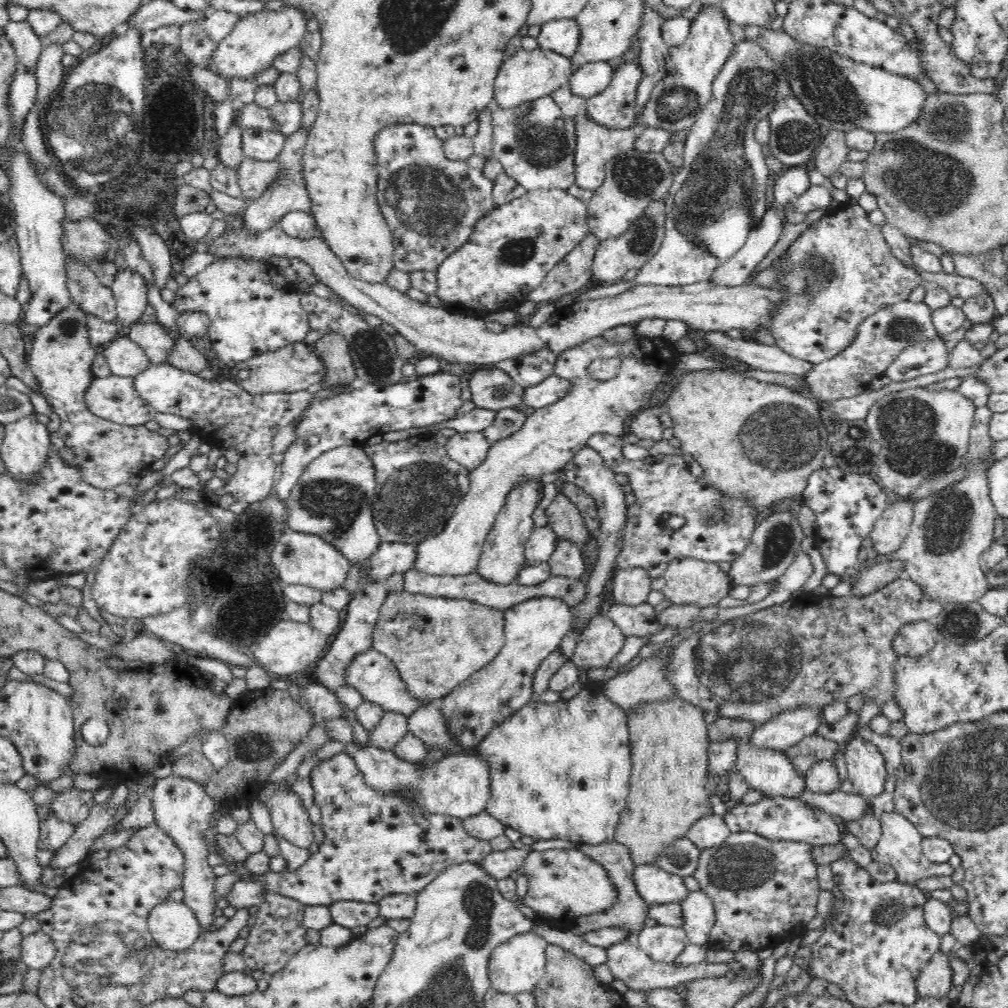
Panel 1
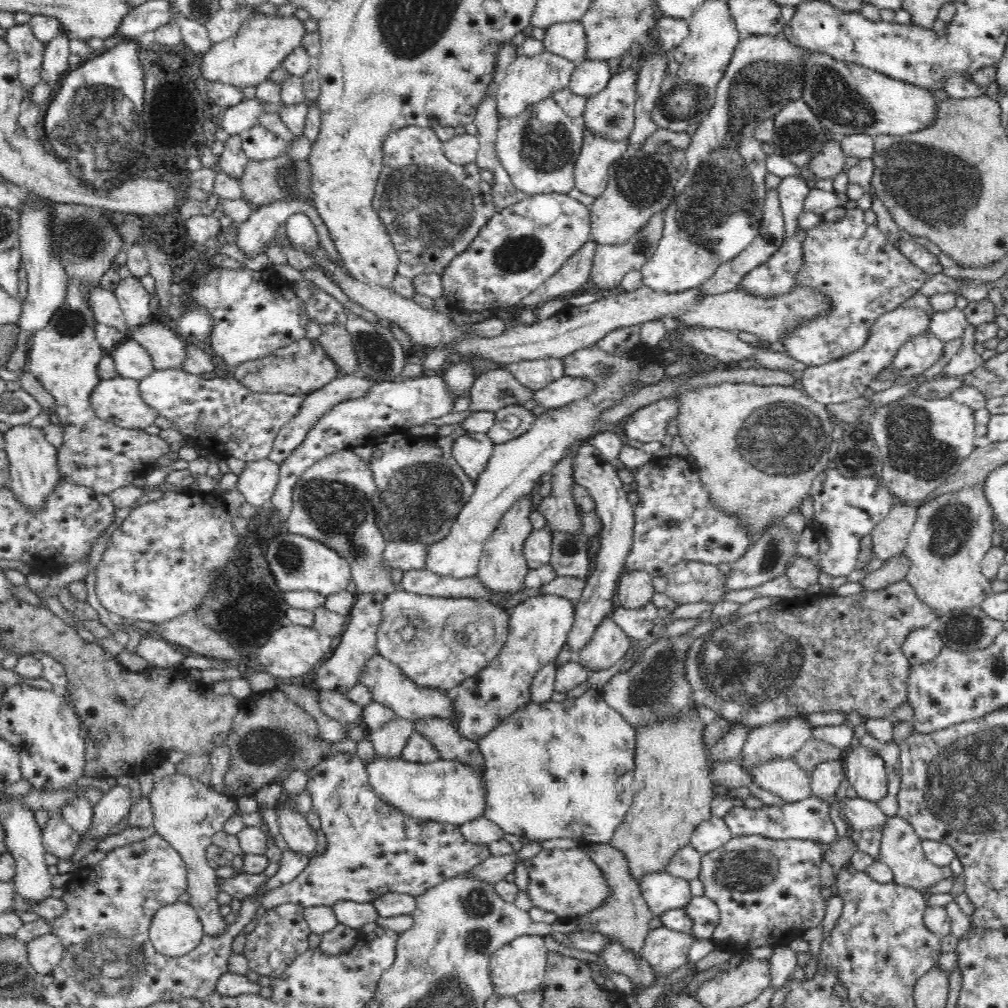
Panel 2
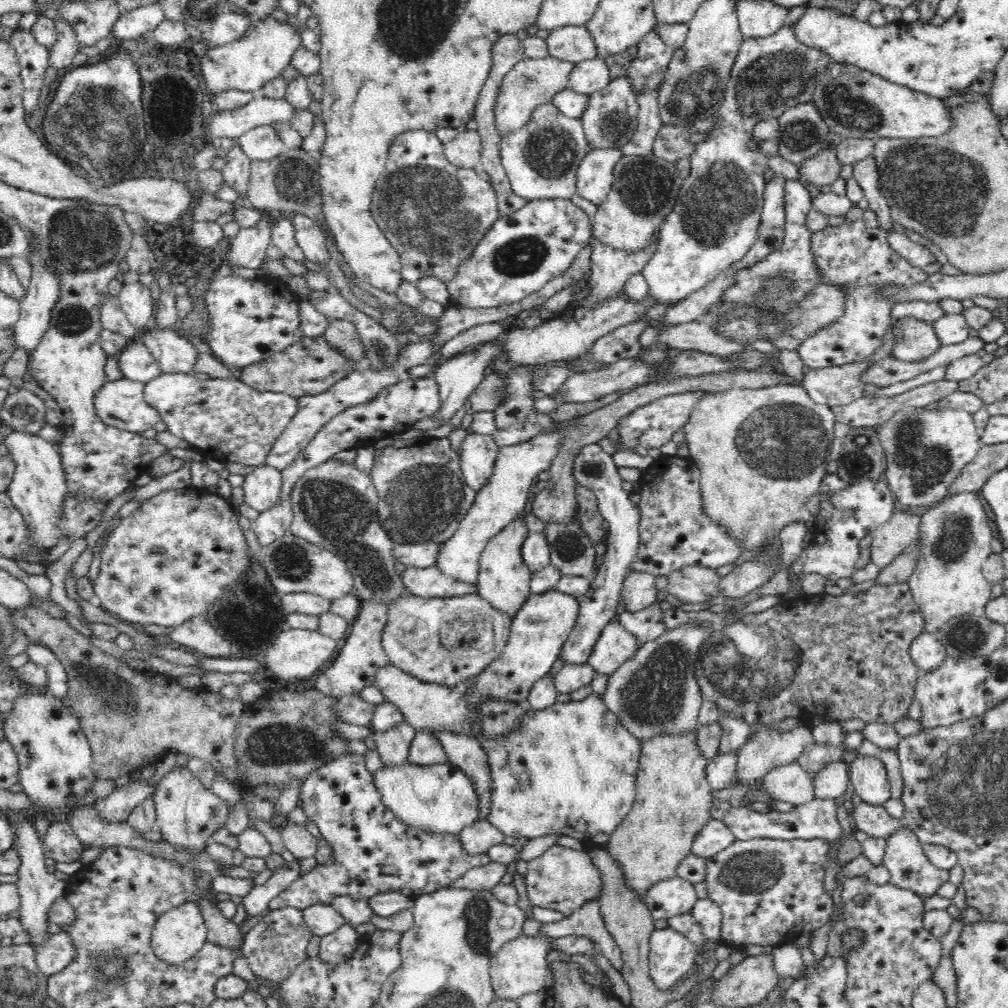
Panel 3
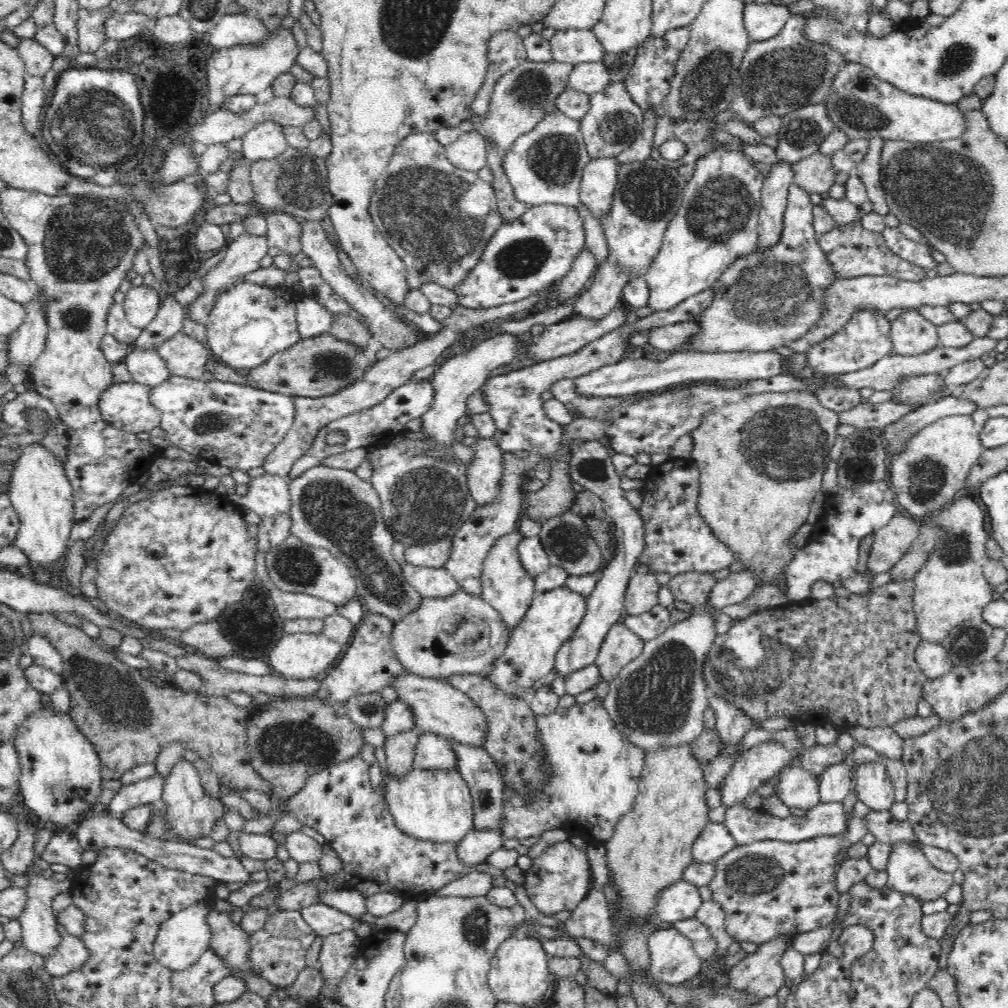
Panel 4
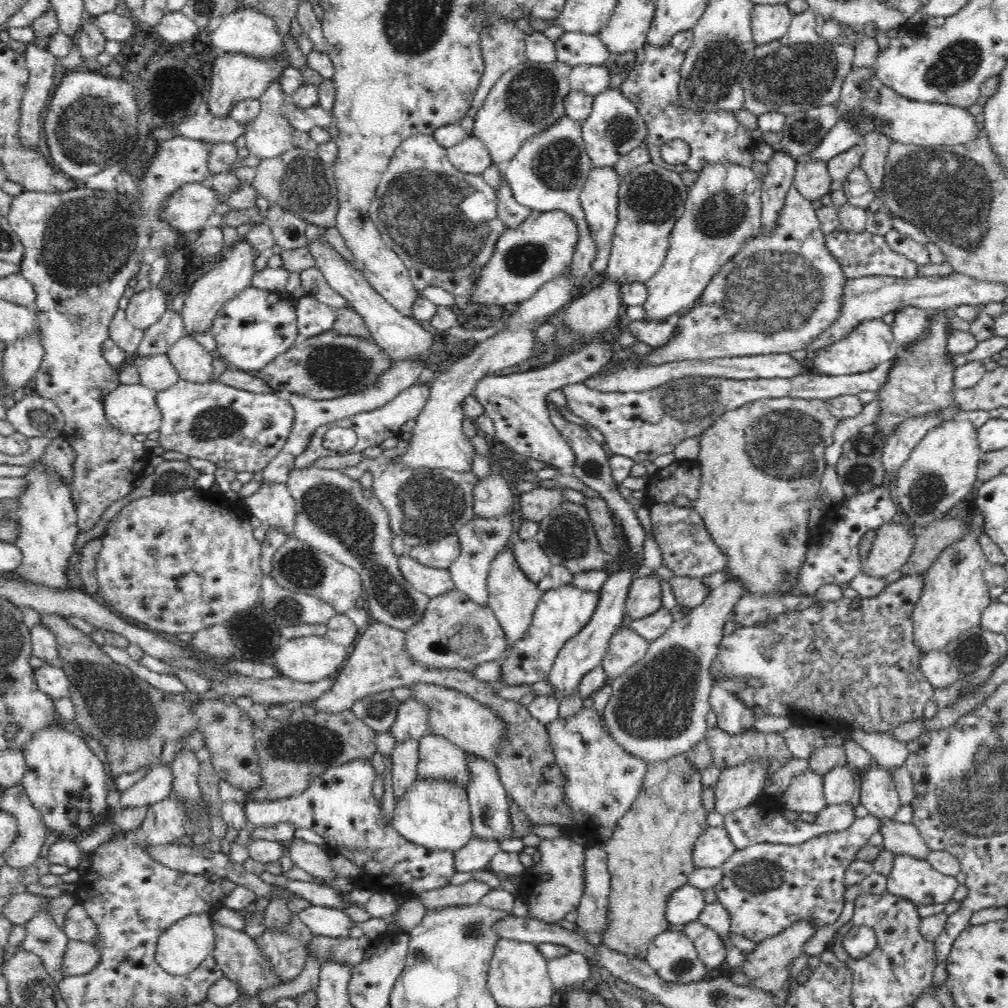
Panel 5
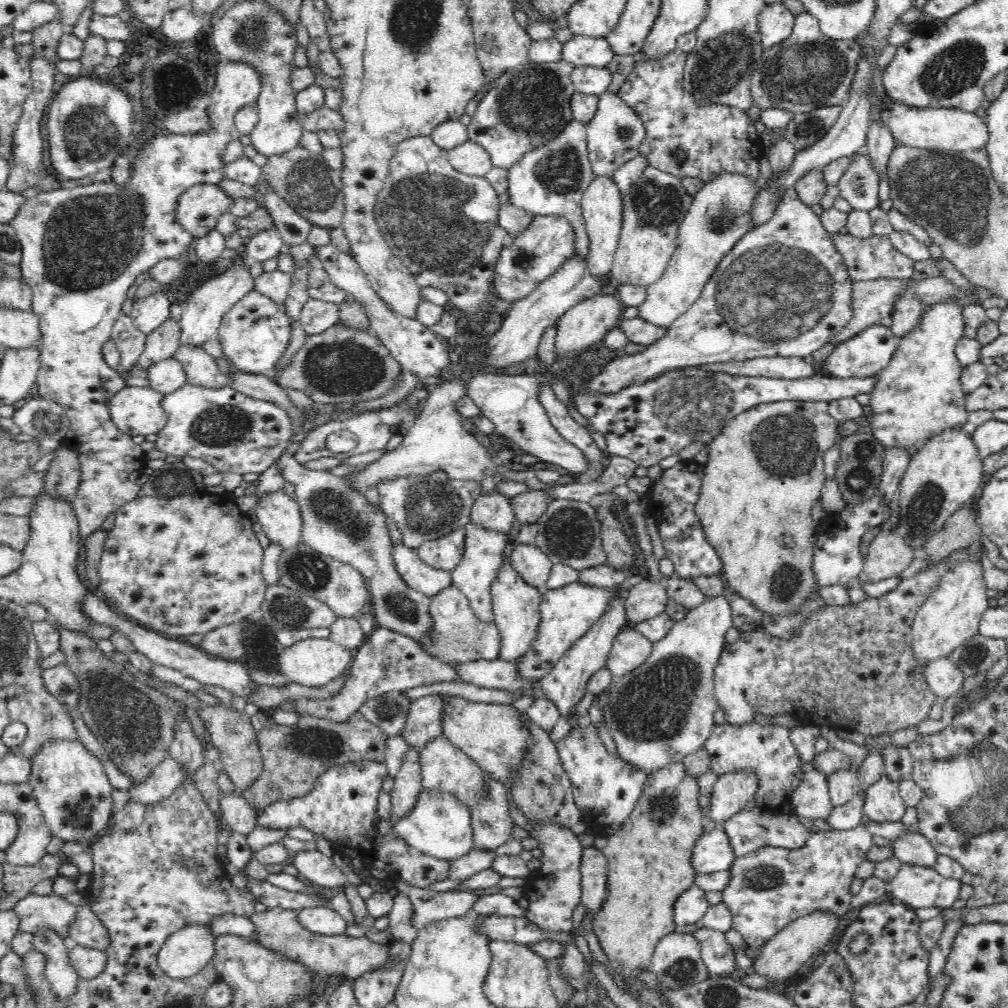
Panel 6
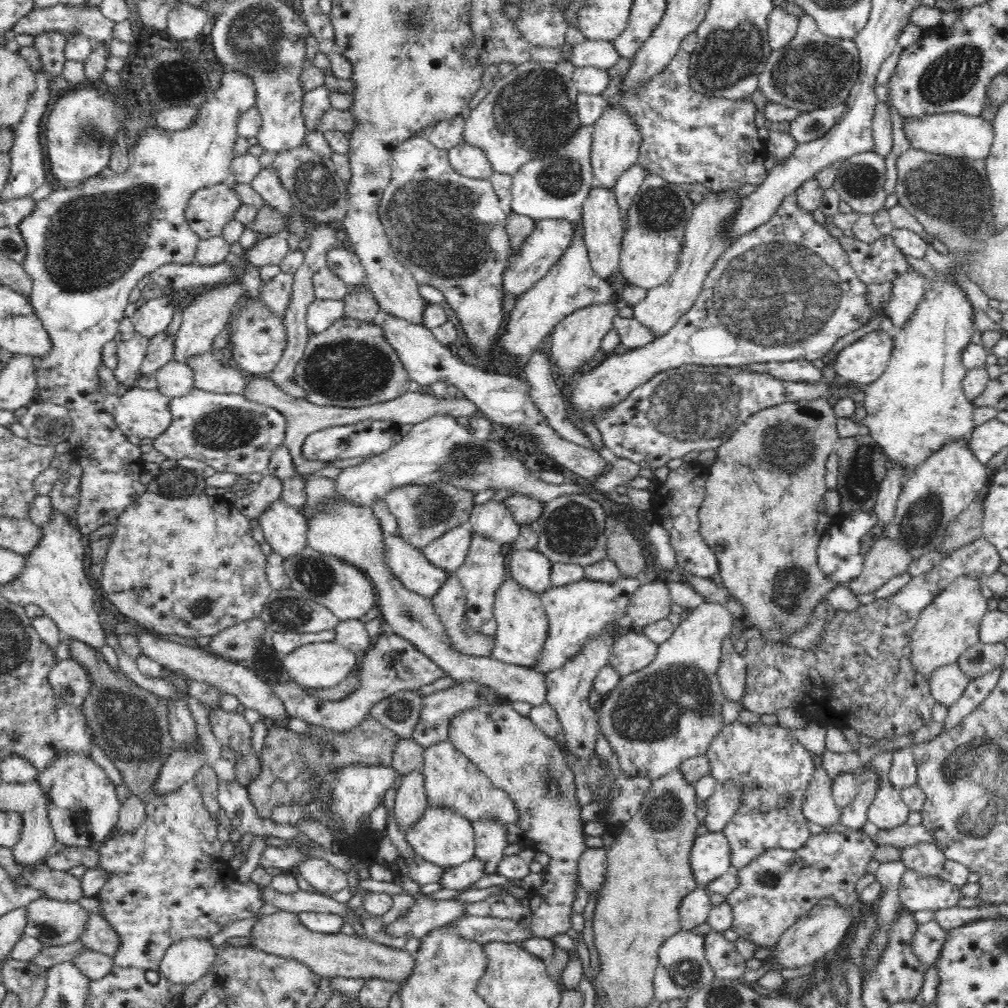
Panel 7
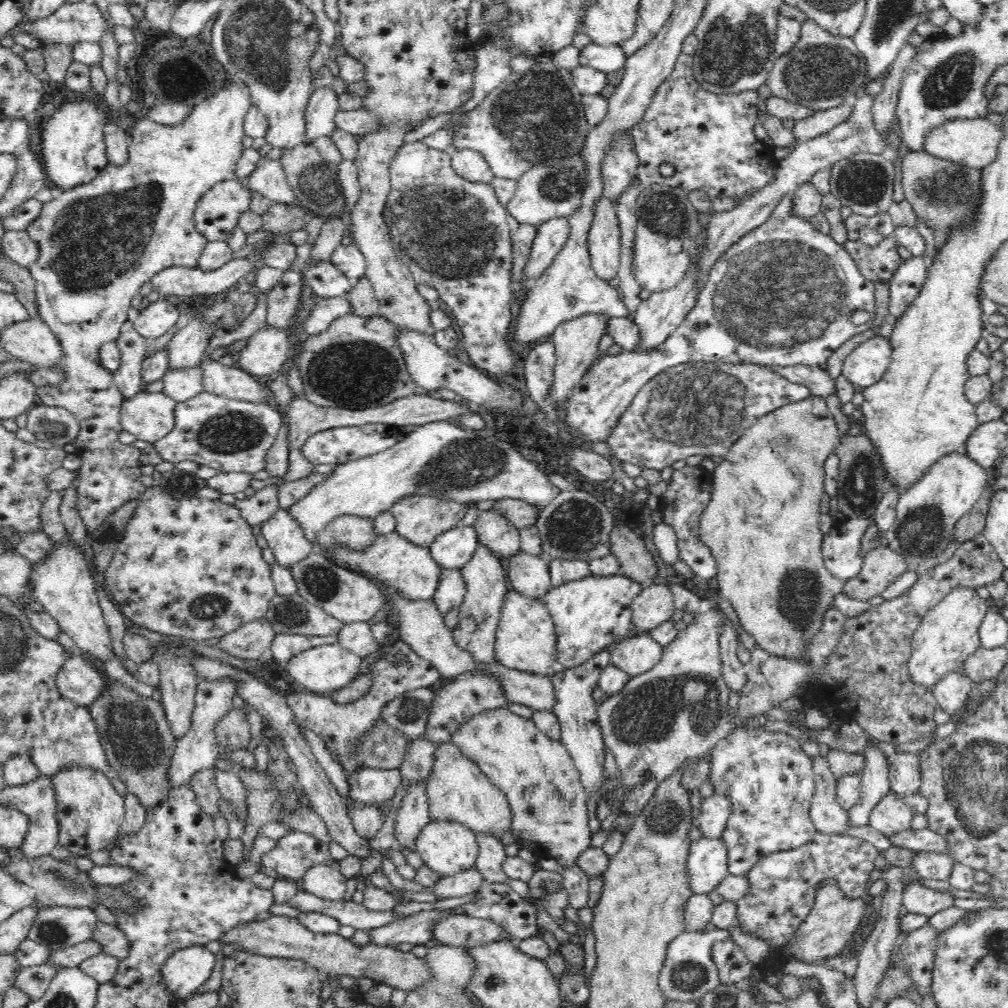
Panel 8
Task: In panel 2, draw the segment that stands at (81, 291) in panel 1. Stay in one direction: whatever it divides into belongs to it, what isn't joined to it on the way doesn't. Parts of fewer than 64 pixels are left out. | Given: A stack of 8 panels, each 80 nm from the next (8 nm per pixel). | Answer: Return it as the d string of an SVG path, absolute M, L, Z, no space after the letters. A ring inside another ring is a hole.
M96 286L96 288L88 290L86 295L88 295L88 305L90 305L97 323L121 331L128 337L130 336L126 318L123 318L123 312L120 309L115 292L103 289L102 286Z

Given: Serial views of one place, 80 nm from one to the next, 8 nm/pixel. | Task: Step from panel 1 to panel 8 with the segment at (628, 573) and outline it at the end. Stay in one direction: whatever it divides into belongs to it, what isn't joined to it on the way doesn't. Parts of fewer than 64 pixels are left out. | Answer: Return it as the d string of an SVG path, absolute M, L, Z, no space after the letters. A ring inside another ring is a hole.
M652 583L644 586L634 600L632 609L632 624L641 633L646 633L654 627L672 619L675 599L669 586Z

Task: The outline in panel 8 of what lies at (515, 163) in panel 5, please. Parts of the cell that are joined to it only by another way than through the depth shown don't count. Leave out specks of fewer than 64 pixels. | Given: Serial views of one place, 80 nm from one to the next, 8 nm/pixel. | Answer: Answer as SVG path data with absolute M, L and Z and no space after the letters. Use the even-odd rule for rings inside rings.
M581 150L557 164L541 163L530 166L517 182L517 189L507 204L507 214L514 216L519 224L531 224L538 228L544 222L574 214L582 200L585 189L587 168Z

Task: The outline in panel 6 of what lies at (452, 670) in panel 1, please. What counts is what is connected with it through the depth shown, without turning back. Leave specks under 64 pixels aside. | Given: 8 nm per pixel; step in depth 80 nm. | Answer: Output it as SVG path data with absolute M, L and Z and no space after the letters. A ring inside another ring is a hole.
M454 585L441 590L431 597L430 617L432 626L430 632L420 642L420 647L431 657L440 659L444 663L460 663L477 661L480 659L494 660L499 658L501 634L494 622L480 622L470 609L467 596Z

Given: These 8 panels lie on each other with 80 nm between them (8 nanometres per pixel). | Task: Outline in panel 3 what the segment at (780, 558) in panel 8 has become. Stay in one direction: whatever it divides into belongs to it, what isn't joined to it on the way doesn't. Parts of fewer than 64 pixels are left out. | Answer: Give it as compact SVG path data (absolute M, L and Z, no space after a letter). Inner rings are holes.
M800 383L780 384L760 389L743 387L729 389L727 392L707 393L705 398L692 408L690 420L688 420L688 424L682 430L685 432L686 444L688 449L690 449L689 458L700 471L699 481L701 482L704 512L711 518L712 522L721 524L732 538L739 540L743 544L744 557L760 552L762 546L766 546L766 542L772 542L774 538L778 538L782 528L786 528L788 524L801 521L810 524L812 515L806 509L806 504L808 504L811 496L818 493L820 482L827 474L828 454L832 446L832 440L835 438L834 424L836 424L836 421L831 407L813 402Z

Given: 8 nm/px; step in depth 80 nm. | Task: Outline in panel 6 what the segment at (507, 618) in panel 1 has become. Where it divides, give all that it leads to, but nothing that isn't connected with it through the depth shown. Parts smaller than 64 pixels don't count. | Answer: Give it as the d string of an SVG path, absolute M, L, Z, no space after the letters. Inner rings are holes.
M632 575L622 584L609 586L608 588L598 588L582 583L573 582L562 588L547 589L543 592L543 600L540 604L540 622L538 622L538 638L536 642L526 650L522 658L516 660L518 676L532 681L538 681L545 677L552 670L558 660L570 650L570 646L582 638L611 606L613 599L621 595L627 596L630 588L636 586L638 582L645 579L642 575Z

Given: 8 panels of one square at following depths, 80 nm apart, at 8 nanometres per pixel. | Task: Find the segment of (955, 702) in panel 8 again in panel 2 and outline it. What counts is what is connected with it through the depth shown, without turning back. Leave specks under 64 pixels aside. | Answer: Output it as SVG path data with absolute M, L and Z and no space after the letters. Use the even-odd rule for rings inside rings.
M924 626L908 634L902 650L911 664L918 666L918 664L932 662L944 646L939 632L929 626Z

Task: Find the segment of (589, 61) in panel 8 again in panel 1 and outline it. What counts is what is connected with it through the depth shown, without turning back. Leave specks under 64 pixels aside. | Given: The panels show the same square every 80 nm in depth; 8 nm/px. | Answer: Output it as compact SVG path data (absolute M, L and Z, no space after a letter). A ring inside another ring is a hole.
M560 18L550 20L540 26L538 43L540 48L551 50L570 58L576 54L580 46L580 25L574 18Z

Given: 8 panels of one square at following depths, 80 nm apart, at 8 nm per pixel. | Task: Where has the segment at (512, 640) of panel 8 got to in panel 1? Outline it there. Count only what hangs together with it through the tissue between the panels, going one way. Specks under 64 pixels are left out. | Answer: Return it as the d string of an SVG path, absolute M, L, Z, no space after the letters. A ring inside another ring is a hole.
M526 480L518 484L508 496L504 508L498 512L496 520L485 538L483 551L479 557L477 573L488 582L494 584L512 584L518 580L520 570L526 566L525 544L530 538L535 524L532 518L533 512L538 504L538 482L539 480Z

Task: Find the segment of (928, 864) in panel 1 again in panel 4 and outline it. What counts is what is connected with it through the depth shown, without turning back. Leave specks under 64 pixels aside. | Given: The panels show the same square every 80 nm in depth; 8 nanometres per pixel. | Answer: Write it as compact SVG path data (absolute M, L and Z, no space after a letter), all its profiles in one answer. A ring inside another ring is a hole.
M896 843L887 865L886 887L920 901L938 900L954 885L952 873L936 869L918 845Z

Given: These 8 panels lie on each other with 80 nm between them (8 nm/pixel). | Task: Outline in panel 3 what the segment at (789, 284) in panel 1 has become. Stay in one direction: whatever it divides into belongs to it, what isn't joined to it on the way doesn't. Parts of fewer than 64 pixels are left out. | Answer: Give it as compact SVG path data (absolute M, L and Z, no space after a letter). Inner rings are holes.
M854 206L848 210L845 222L839 226L826 226L812 234L810 247L816 257L822 282L842 285L846 291L846 310L843 318L807 338L798 353L811 370L864 363L885 344L891 326L891 310L895 300L883 296L883 286L888 283L902 289L924 282L929 274L912 266L905 258L892 250L885 230L866 227L864 210Z

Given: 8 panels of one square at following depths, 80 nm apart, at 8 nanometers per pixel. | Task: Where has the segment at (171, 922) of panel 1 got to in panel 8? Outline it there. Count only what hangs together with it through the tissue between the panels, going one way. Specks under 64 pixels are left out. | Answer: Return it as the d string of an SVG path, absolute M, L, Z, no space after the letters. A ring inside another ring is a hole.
M204 945L190 946L171 954L161 968L166 988L178 1001L189 998L210 978L214 954Z

